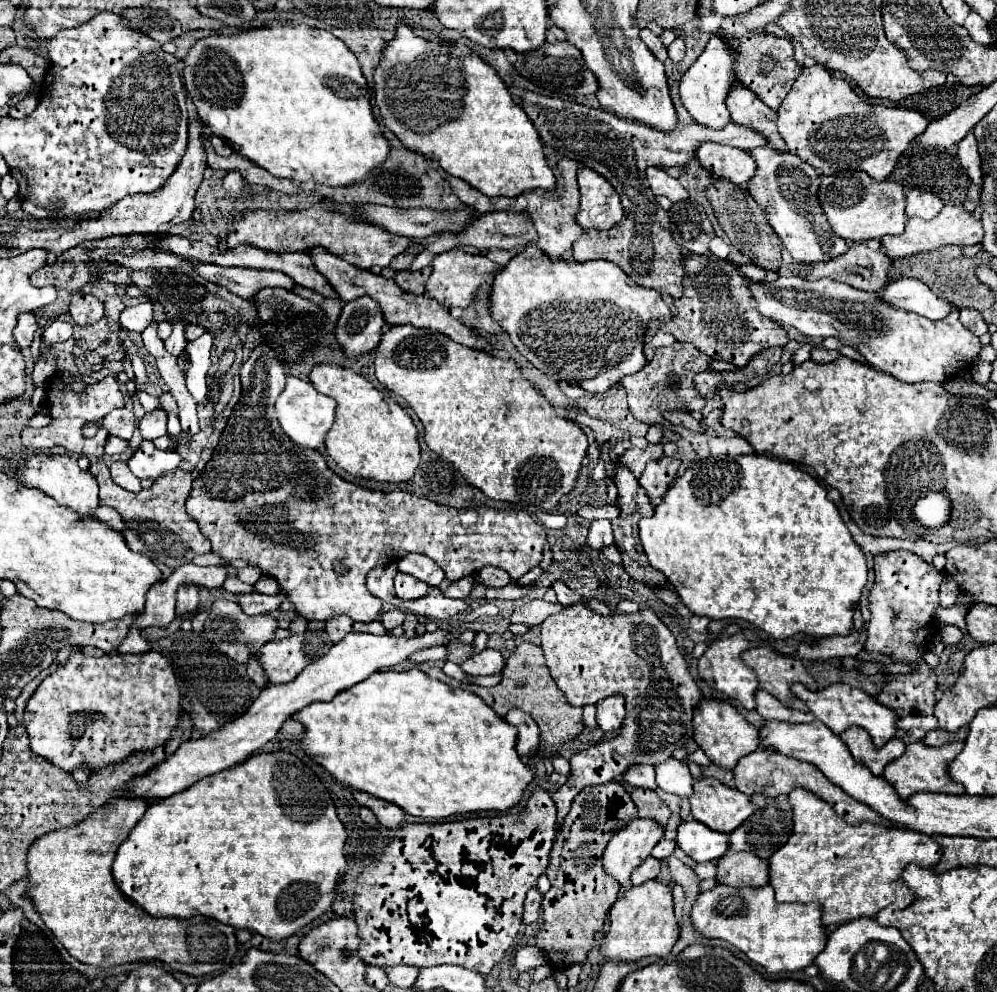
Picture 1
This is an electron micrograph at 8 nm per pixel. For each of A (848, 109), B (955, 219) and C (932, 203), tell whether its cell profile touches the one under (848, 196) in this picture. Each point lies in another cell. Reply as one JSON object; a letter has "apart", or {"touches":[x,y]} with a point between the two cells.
{"A":{"touches":[859,170]},"B":{"touches":[896,234]},"C":{"touches":[905,204]}}

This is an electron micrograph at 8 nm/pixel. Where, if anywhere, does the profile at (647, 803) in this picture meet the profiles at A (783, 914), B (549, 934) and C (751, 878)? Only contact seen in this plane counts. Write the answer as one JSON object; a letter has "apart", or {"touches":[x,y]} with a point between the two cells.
{"A":"apart","B":{"touches":[634,803]},"C":"apart"}

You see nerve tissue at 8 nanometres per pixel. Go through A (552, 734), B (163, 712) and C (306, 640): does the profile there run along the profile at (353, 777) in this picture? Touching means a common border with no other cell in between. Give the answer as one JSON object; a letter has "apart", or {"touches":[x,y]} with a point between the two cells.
{"A":{"touches":[484,701]},"B":"apart","C":"apart"}

